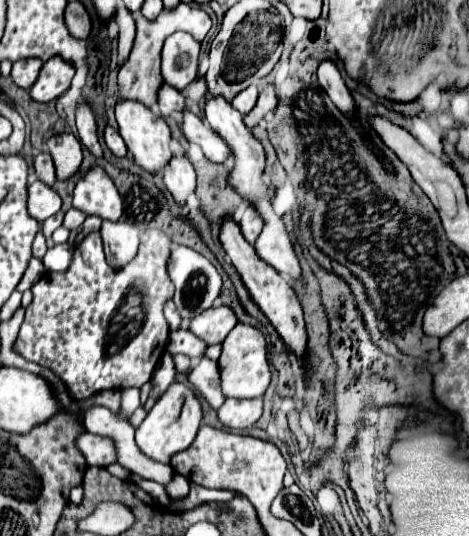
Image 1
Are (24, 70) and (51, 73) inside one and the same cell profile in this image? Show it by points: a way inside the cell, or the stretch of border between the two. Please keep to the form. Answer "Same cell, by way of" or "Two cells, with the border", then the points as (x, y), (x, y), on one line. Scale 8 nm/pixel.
Two cells, with the border (28, 90), (39, 78), (39, 73), (44, 64)

